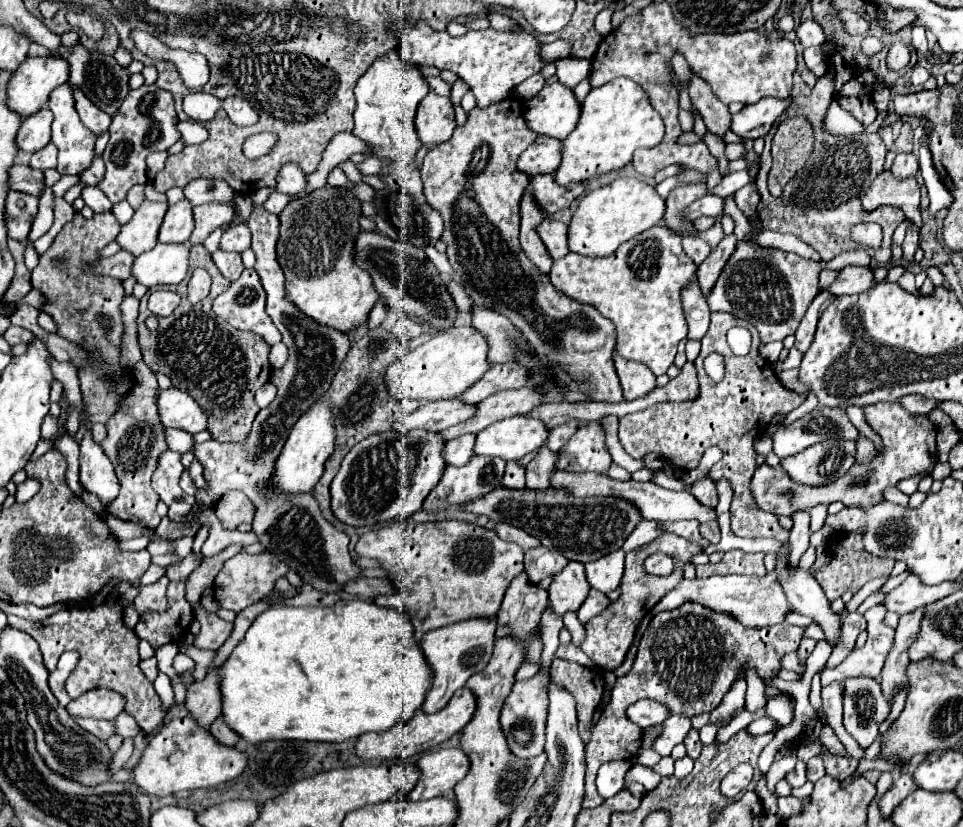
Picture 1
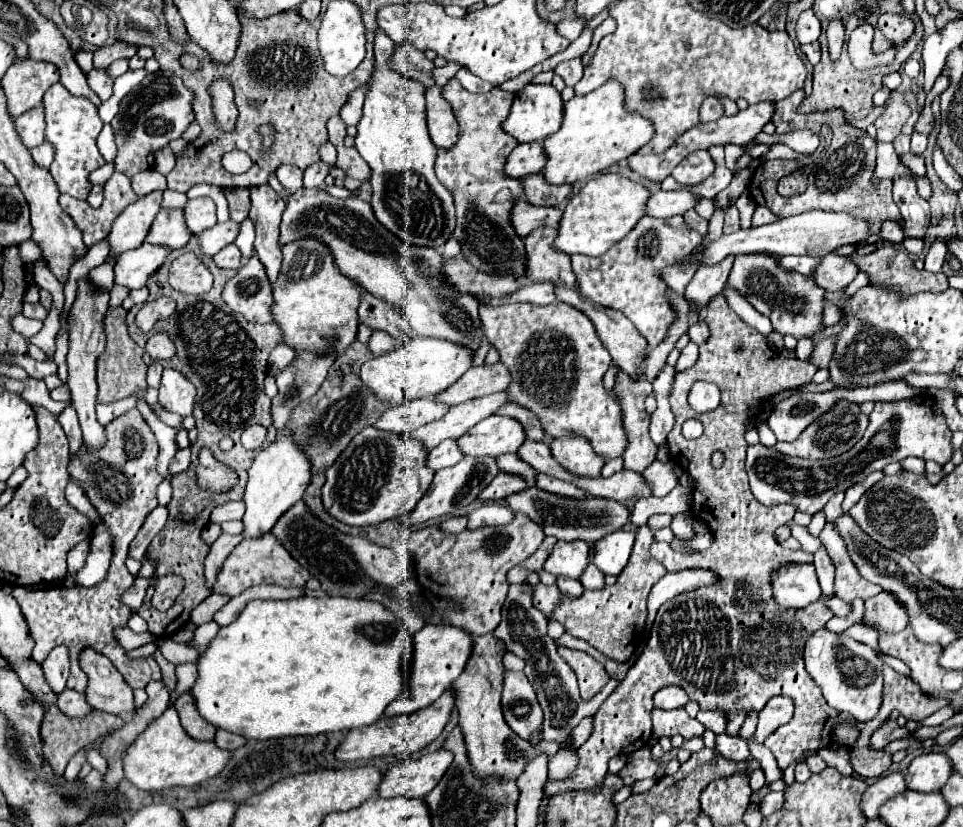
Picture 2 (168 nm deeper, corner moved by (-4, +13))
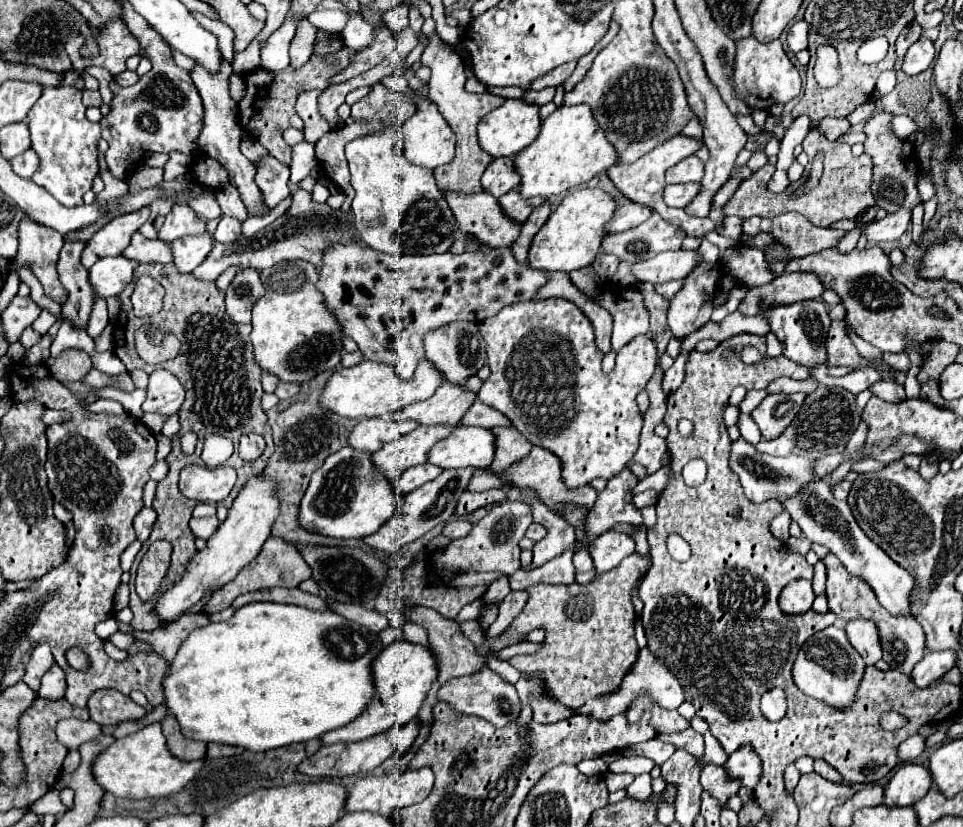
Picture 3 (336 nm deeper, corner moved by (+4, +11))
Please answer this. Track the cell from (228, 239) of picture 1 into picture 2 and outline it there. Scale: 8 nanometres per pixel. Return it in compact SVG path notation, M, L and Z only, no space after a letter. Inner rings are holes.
M236 221L216 223L208 231L200 233L200 247L206 255L216 255L222 247L234 243L238 233L240 233L240 223L236 223Z

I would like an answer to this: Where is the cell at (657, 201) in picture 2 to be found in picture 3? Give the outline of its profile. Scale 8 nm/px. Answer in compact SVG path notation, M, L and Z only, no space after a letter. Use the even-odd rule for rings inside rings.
M624 203L622 207L616 209L616 213L608 221L608 225L604 225L604 235L614 235L614 233L622 233L626 229L632 229L632 227L640 225L642 221L646 221L650 215L652 215L652 209L648 209L648 207Z

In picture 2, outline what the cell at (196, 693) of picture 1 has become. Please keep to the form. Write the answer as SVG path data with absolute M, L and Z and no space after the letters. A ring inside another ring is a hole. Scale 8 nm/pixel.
M184 691L176 701L174 701L174 707L180 715L180 721L182 721L182 727L188 731L188 735L192 735L194 739L200 739L200 741L210 741L214 739L216 735L216 727L212 723L206 723L198 709L196 709L196 701L192 697L190 691Z

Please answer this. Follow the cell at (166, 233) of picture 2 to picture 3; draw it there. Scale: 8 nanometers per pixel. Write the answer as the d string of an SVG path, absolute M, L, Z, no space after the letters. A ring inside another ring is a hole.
M134 233L130 245L124 249L122 255L138 263L170 263L172 261L170 245L164 245L164 241L160 239L150 241L140 233Z

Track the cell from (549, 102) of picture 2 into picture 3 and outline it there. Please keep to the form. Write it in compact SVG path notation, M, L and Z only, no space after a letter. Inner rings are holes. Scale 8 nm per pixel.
M506 99L504 105L488 113L480 125L478 125L478 143L480 147L496 157L514 157L524 145L530 145L536 139L536 133L540 133L540 119L538 119L538 107L526 105L520 99Z

